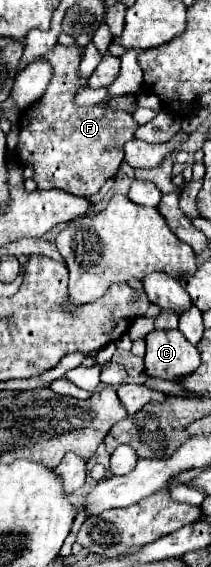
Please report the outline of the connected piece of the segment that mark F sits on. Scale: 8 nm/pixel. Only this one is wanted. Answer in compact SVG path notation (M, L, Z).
M58 44L42 56L52 64L54 76L40 104L34 106L34 110L24 110L20 116L20 142L16 156L20 164L34 166L34 180L40 190L56 188L76 196L92 196L118 172L124 158L124 142L134 138L138 124L128 112L118 112L100 104L92 108L80 108L74 104L74 94L86 86L86 80L80 82L78 78L80 54L82 50L78 46L66 48Z

